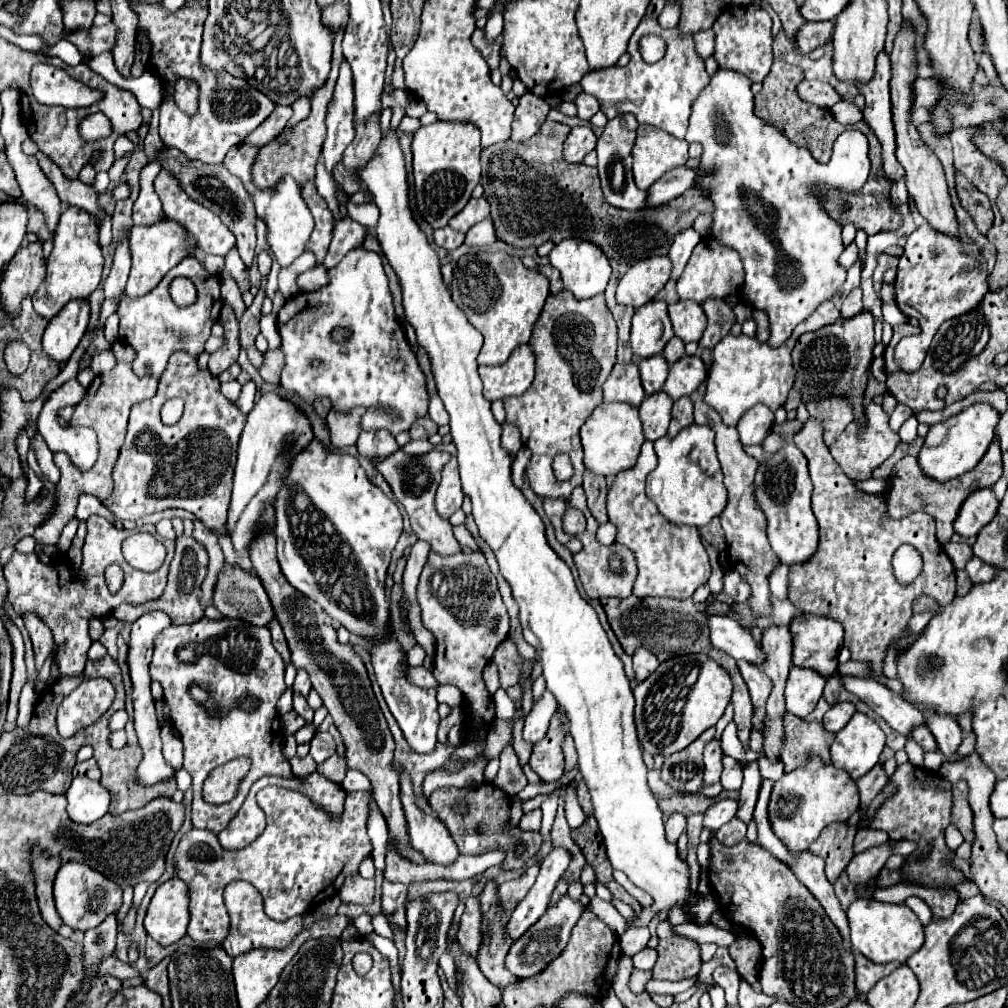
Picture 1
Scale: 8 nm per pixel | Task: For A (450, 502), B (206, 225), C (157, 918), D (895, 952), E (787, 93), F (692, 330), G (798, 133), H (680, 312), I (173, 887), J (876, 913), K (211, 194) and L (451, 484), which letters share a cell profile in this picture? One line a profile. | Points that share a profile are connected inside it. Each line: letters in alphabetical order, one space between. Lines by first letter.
A L
B
C I
D J
E G
F H
K

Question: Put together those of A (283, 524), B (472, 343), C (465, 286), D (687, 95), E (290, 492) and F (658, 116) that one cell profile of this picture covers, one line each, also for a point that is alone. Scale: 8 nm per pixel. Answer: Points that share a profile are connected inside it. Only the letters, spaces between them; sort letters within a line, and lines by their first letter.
A E
B
C
D F

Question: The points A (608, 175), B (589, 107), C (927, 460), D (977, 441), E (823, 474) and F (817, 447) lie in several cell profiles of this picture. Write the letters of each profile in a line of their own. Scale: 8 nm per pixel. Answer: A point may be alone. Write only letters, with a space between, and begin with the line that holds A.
A
B
C D
E F

